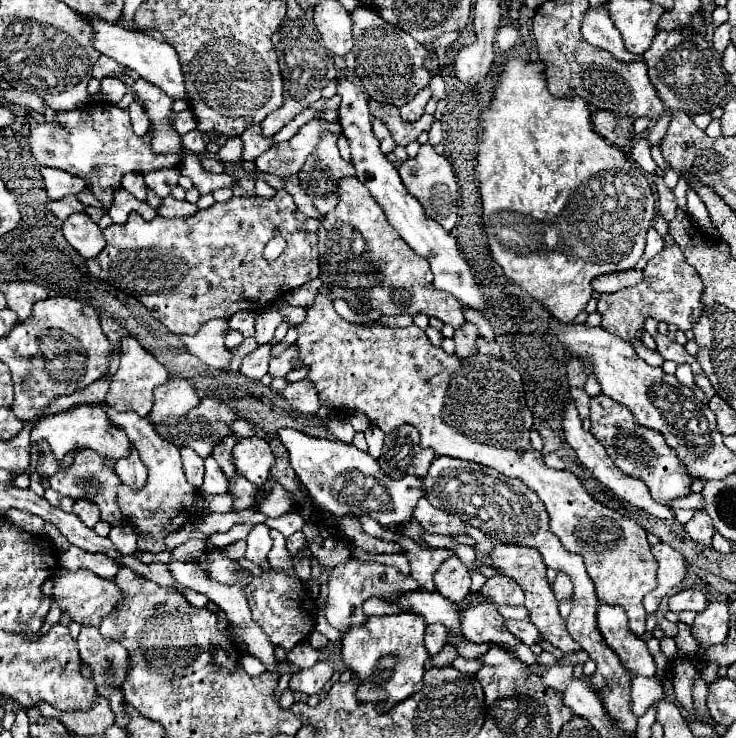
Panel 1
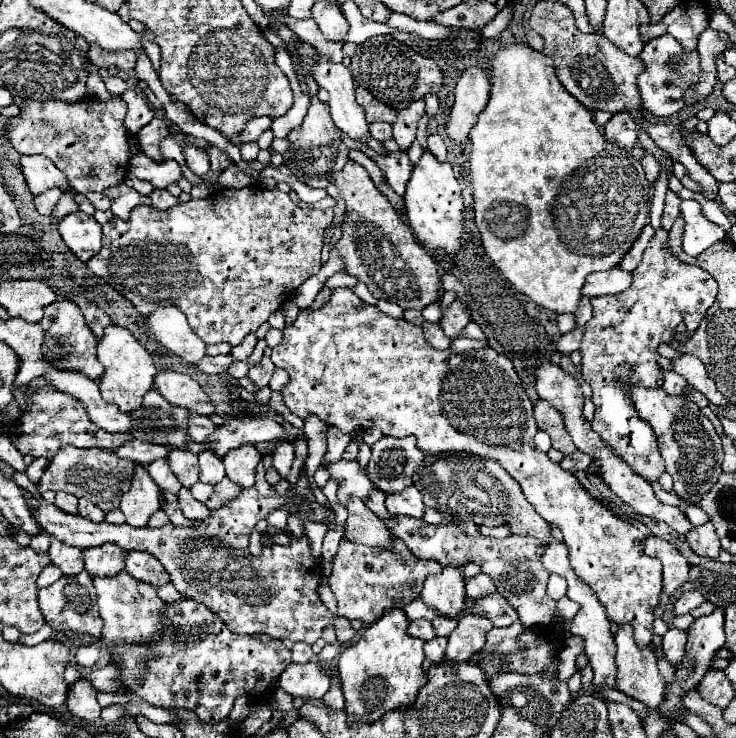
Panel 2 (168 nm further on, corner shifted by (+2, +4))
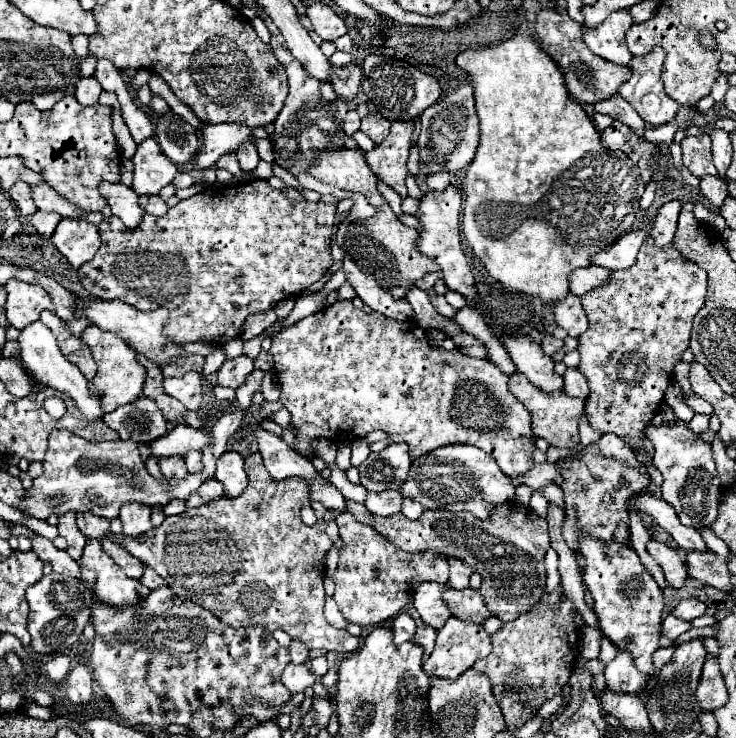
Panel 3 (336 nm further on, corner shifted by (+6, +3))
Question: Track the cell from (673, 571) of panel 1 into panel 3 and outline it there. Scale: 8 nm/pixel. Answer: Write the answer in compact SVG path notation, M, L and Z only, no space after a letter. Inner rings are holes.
M650 540L646 550L660 564L660 568L664 570L664 576L666 576L668 584L674 586L674 588L682 588L686 578L688 578L686 562L682 560L682 556L674 548L666 546L664 542L656 542L656 540Z

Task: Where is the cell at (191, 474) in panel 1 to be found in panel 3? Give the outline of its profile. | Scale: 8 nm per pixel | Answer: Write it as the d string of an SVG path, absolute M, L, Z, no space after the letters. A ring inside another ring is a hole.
M174 456L160 458L158 466L166 478L186 478L188 476L188 468L182 458L174 458Z

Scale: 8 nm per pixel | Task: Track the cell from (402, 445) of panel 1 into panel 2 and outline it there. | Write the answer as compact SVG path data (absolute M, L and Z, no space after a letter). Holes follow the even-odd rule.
M382 437L372 445L366 473L380 491L398 493L412 483L412 473L422 465L424 457L414 437Z

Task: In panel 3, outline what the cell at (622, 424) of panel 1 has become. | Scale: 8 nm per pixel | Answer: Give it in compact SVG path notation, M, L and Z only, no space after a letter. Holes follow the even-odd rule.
M648 238L638 252L638 262L634 268L612 272L606 286L590 290L590 294L580 298L590 326L578 338L578 352L582 358L578 370L586 376L590 386L590 394L586 398L586 418L594 430L604 434L612 432L632 450L640 450L640 442L644 440L642 426L658 412L658 404L664 398L672 370L680 362L680 354L688 348L692 320L704 306L706 290L708 274L698 264L684 260L672 244L656 248L652 238Z

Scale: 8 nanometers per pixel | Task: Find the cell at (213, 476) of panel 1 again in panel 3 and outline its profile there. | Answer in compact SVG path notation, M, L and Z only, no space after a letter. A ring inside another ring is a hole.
M190 452L190 454L186 454L186 466L188 466L188 472L190 474L202 474L202 470L204 470L204 464L202 464L202 454L200 452Z

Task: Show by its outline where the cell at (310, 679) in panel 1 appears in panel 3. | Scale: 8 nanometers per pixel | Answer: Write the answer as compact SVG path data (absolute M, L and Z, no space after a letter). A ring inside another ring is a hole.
M288 664L282 672L282 684L292 692L292 694L298 694L298 692L304 692L308 686L312 686L316 682L316 674L312 674L308 670L306 664Z

